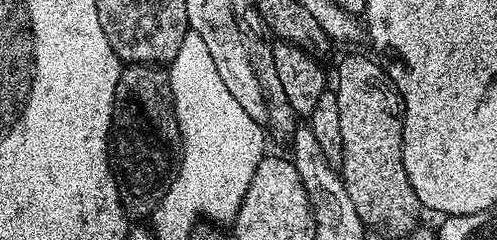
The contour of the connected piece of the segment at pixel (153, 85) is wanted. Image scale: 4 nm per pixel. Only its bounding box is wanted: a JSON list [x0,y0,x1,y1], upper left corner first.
[108,64,182,217]

